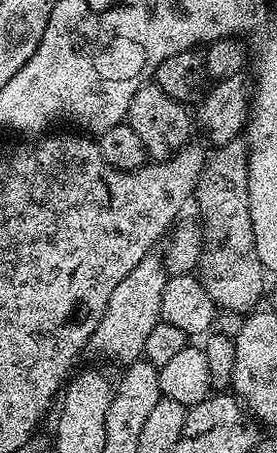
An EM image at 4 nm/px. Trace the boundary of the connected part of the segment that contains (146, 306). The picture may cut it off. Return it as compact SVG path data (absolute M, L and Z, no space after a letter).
M148 256L140 260L140 264L136 264L136 268L116 284L116 292L112 292L104 316L90 338L89 349L95 350L102 358L115 358L121 364L139 361L152 328L156 328L161 319L160 295L164 293L167 277L161 257Z

